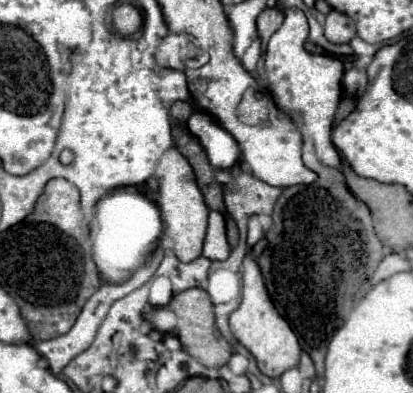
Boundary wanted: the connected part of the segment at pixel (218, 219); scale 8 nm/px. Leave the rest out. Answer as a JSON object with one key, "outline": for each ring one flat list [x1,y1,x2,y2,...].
{"outline":[[210,211,208,231,206,231,202,255,206,259,210,259,210,261,224,261,230,255,230,245,228,245,228,239,226,239,224,217,218,211]]}

